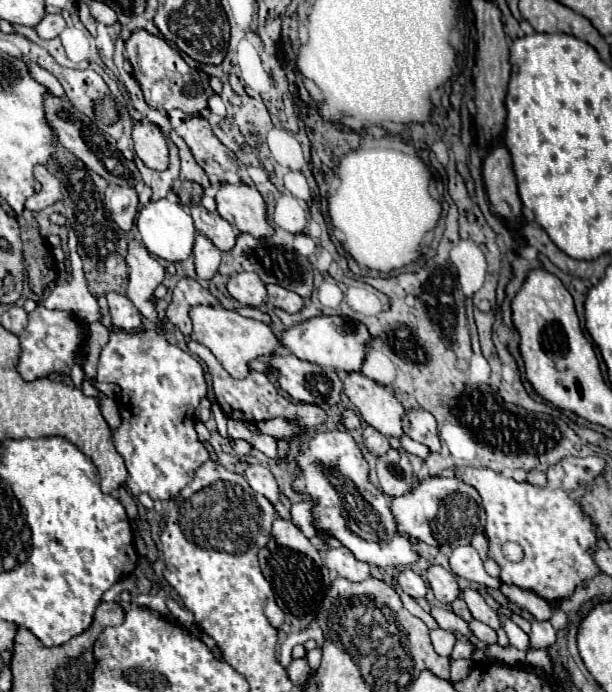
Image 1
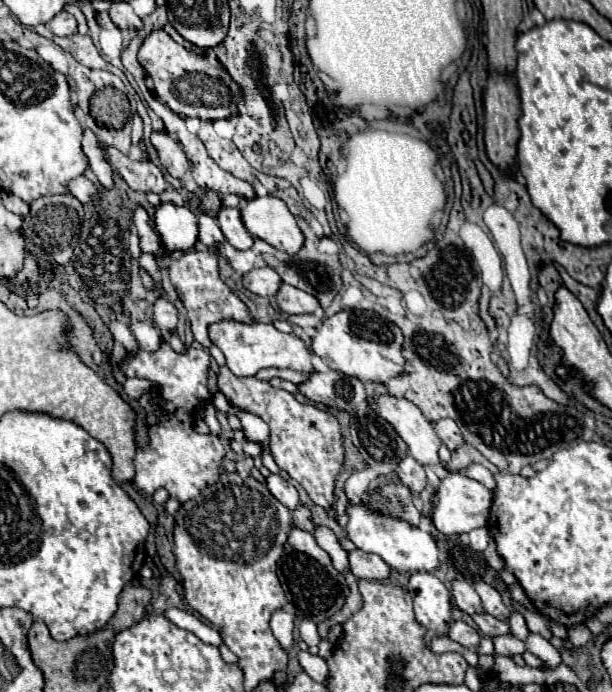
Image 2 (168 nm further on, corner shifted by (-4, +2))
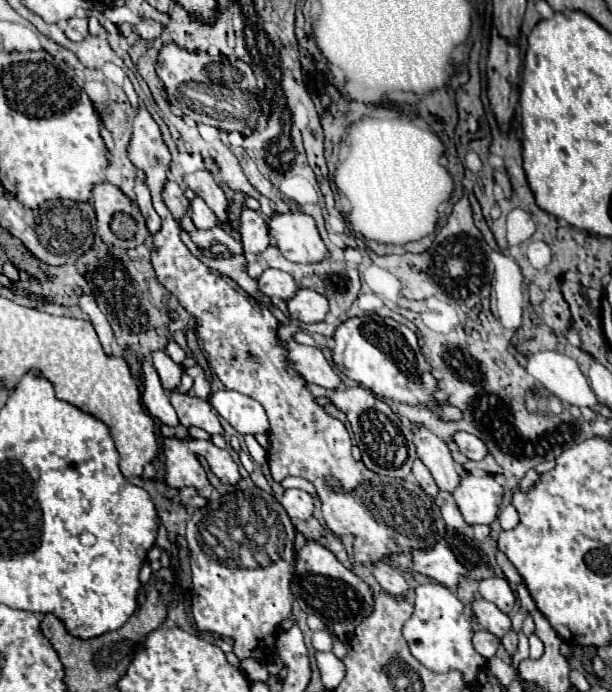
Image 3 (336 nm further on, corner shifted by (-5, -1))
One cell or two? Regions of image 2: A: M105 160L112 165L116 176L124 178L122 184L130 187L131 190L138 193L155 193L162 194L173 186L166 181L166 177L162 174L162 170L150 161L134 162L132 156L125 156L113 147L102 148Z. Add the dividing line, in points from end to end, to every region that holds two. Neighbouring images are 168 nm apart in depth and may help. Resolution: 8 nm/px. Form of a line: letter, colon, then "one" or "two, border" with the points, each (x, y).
A: one

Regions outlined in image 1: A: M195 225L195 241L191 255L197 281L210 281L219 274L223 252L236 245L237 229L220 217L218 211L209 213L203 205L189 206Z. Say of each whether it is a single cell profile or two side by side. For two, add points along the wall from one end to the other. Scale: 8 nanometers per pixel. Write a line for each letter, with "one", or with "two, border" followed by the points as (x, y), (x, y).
A: two, border (195, 233), (197, 232), (205, 236), (222, 253)

